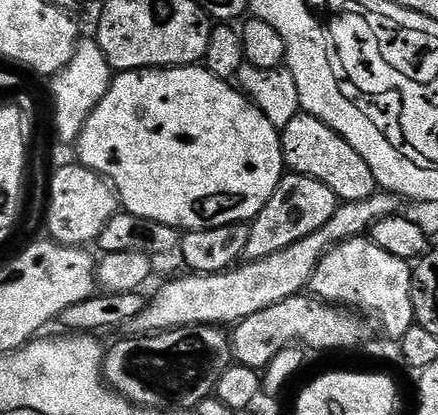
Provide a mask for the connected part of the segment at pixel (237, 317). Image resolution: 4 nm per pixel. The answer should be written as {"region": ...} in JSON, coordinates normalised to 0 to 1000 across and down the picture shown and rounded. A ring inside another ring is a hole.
{"region":[[[865,460],[840,480],[774,492],[767,518],[758,518],[731,557],[667,586],[667,595],[648,595],[648,605],[630,605],[630,614],[612,614],[591,629],[562,629],[511,658],[418,655],[418,667],[374,680],[352,708],[333,716],[329,749],[285,783],[285,810],[336,812],[432,783],[532,788],[566,769],[566,759],[603,749],[603,740],[683,713],[705,689],[731,624],[760,590],[842,564],[845,549],[868,537],[868,528],[902,520],[911,511],[909,494],[911,477],[897,465]]]}

